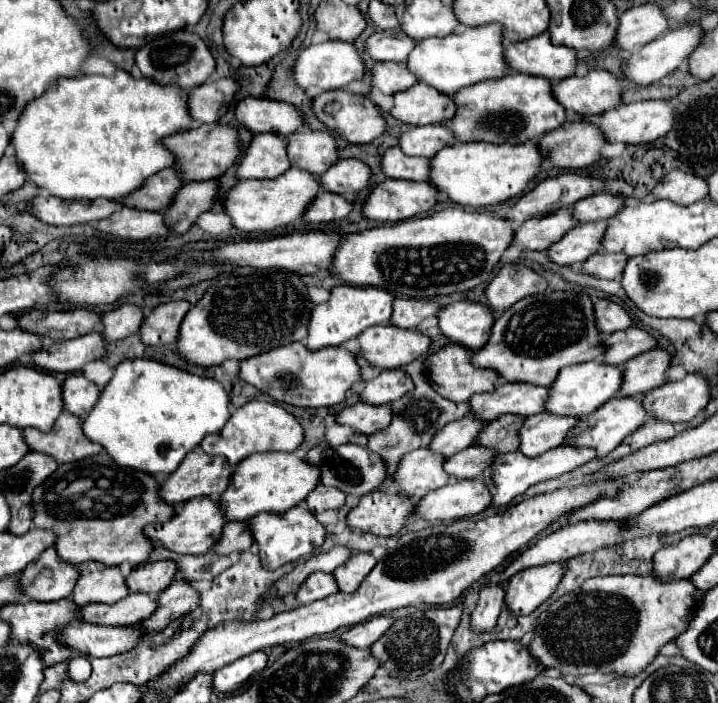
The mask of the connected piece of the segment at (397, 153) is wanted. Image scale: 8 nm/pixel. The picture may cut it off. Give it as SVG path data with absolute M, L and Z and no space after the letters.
M390 147L382 157L382 169L390 179L408 179L408 181L428 181L430 159L410 157L402 153L400 147Z

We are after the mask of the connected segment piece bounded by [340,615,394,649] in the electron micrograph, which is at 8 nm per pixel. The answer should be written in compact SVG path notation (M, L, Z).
M380 615L380 617L374 617L374 619L370 619L370 621L364 621L364 623L360 623L360 625L350 627L346 633L340 635L340 639L342 639L346 645L364 649L364 647L370 647L380 635L384 635L392 623L394 623L394 621L392 621L390 617Z

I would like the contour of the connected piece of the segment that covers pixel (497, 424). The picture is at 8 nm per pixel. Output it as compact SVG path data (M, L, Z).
M516 415L500 417L500 419L484 425L484 429L480 431L480 435L476 437L476 441L472 445L486 447L496 453L516 451L518 449L518 429L520 429L522 421L524 421L524 417L516 417Z

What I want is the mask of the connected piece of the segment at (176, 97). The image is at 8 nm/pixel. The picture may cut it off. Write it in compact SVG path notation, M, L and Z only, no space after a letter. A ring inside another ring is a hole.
M118 71L112 77L60 77L44 97L38 97L38 101L32 101L32 105L24 109L12 135L12 145L16 147L16 157L24 163L28 177L54 197L88 201L106 197L120 201L128 193L140 189L152 173L176 163L176 157L162 145L162 139L190 127L192 117L188 111L188 95L182 89L176 89L176 85L156 85L146 77L134 79L126 71Z

